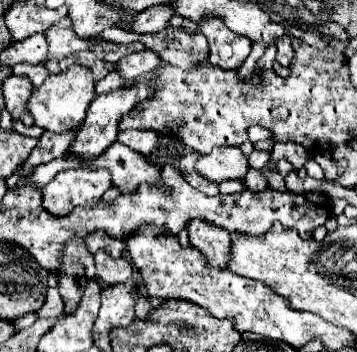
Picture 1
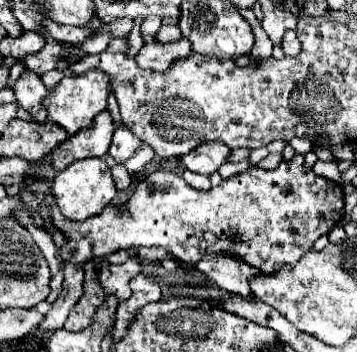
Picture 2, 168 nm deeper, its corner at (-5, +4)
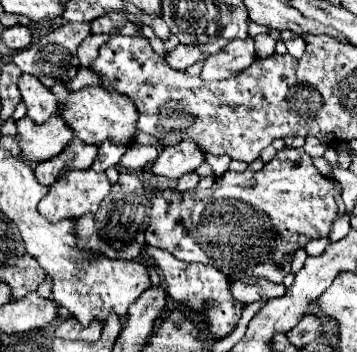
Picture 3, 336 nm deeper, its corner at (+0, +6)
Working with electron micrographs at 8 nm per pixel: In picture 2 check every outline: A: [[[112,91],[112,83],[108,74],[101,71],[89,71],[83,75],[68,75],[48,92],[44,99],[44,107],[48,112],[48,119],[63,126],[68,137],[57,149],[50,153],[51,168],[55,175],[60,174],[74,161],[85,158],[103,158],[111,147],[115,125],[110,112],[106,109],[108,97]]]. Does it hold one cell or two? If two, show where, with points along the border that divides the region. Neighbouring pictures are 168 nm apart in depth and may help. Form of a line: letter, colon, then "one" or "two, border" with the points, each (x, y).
A: two, border (105, 108), (92, 122), (90, 128), (68, 135)

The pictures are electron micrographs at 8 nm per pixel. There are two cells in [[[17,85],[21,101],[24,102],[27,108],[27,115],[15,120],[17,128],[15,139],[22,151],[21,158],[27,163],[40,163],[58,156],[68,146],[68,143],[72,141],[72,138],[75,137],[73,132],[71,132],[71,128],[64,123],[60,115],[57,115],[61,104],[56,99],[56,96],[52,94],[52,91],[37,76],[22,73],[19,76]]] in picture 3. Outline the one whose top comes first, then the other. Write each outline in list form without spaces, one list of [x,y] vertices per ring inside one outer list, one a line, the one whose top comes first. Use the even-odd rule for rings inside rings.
[[[22,73],[17,81],[21,101],[27,108],[27,115],[34,122],[43,124],[57,115],[61,104],[52,91],[37,76]]]
[[[25,115],[15,120],[15,123],[15,139],[22,151],[21,158],[27,163],[40,163],[58,156],[75,137],[60,115],[52,116],[43,124],[38,124]]]

